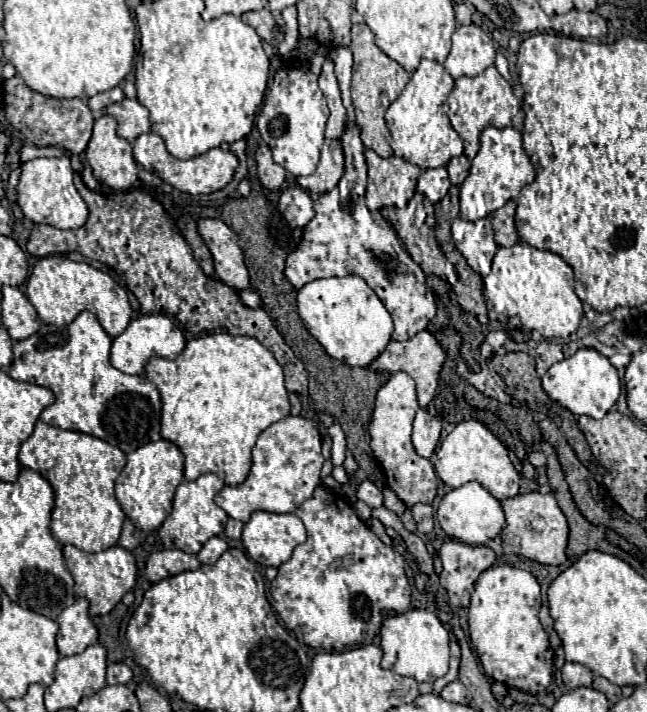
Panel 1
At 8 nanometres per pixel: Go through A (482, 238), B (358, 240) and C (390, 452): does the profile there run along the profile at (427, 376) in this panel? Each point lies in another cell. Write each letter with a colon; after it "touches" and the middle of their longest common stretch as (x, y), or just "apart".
A: apart
B: touches (409, 337)
C: touches (414, 383)

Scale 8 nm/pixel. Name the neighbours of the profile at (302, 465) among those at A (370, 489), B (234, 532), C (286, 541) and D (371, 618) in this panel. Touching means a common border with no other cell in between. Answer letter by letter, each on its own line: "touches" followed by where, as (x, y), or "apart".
A: apart
B: touches (236, 519)
C: touches (267, 511)
D: touches (305, 499)

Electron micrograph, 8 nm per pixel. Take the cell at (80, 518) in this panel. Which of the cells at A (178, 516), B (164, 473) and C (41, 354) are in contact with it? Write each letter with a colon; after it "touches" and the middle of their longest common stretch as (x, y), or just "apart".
A: apart
B: touches (114, 490)
C: touches (84, 433)

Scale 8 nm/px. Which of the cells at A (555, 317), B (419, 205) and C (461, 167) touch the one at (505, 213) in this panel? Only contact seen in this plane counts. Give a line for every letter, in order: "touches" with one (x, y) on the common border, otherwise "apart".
A: touches (510, 246)
B: apart
C: apart

